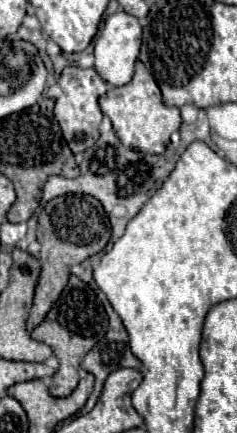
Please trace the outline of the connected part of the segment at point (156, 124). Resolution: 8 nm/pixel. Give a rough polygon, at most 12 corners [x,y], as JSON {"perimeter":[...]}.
{"perimeter":[[149,69],[99,99],[121,143],[163,153],[181,127]]}

